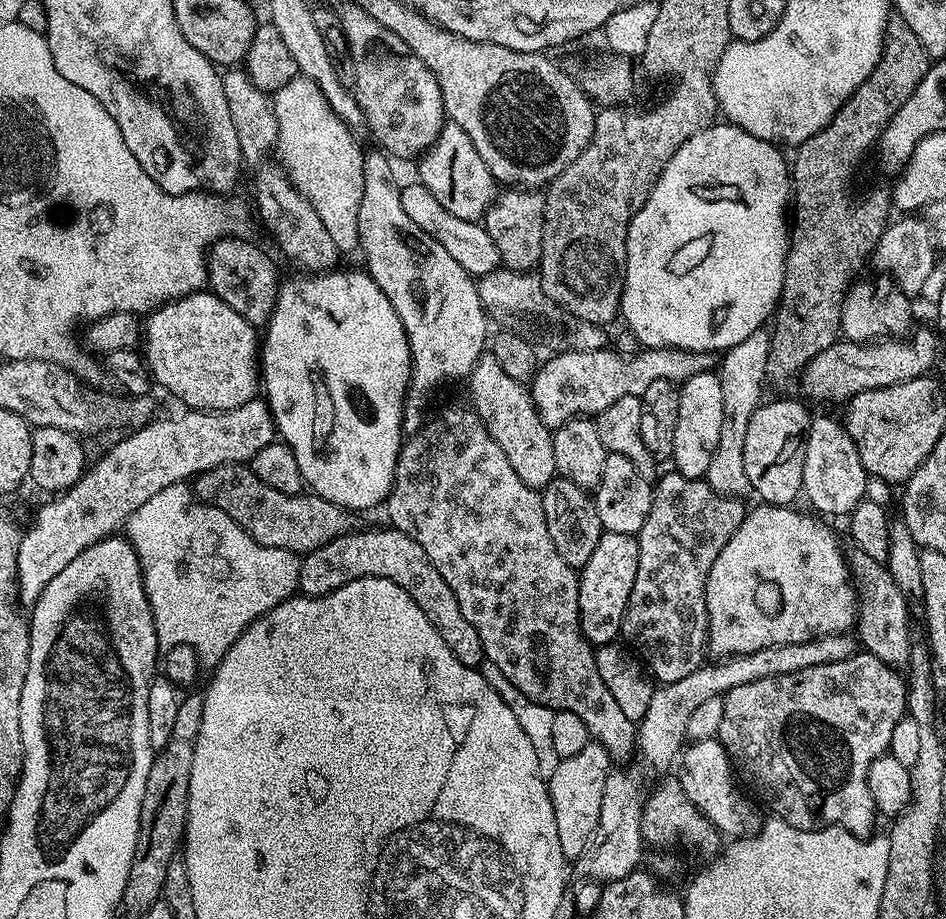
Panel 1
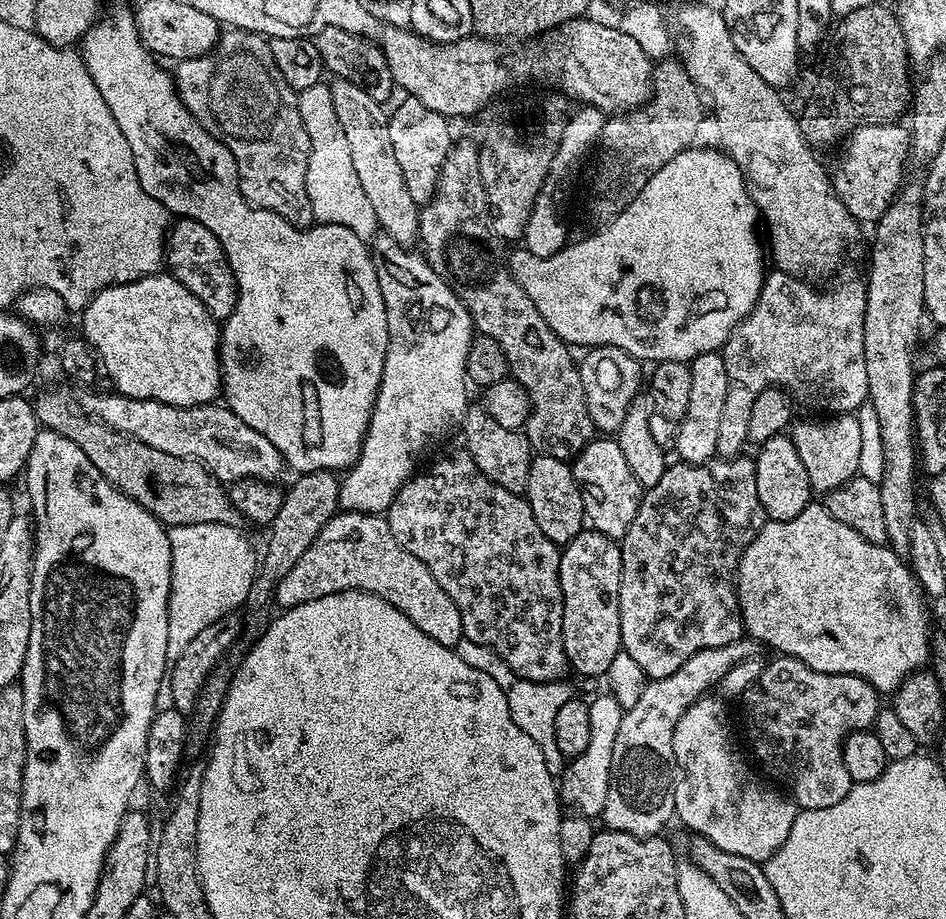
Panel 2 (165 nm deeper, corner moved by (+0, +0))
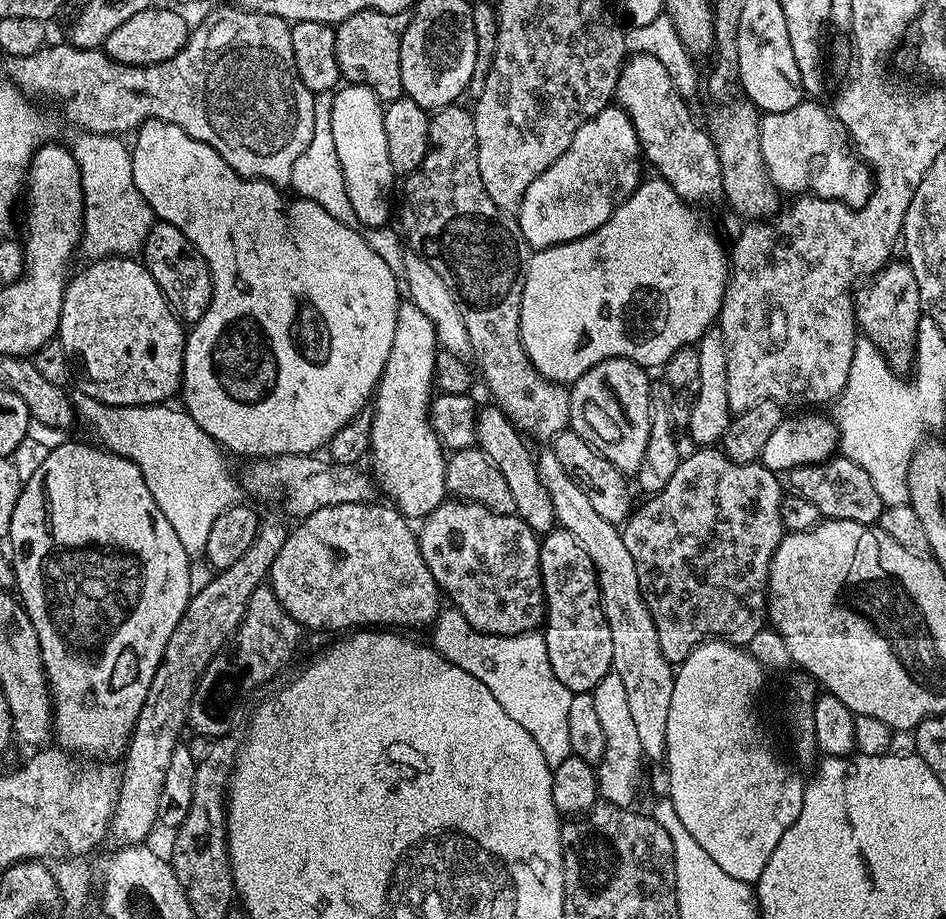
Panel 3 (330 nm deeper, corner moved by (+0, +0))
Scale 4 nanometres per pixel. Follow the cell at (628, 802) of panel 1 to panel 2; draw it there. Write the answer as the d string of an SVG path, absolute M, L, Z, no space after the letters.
M741 638L724 646L710 647L700 650L693 657L667 675L666 678L651 680L642 692L638 702L627 709L618 726L617 740L614 741L613 757L611 758L611 782L608 784L606 806L603 807L600 818L603 825L619 832L634 834L635 837L652 837L659 835L662 829L675 817L676 811L676 781L678 769L674 754L674 730L682 714L700 697L711 691L723 678L731 666L737 665L746 658L758 658L762 646L751 638Z

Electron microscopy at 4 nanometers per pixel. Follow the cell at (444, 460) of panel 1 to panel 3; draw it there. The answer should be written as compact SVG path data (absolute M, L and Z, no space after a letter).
M459 498L445 499L443 504L439 504L430 515L423 517L421 528L418 528L418 539L422 558L426 566L430 566L430 574L434 574L436 584L440 587L441 593L450 599L451 607L457 608L466 618L466 622L474 630L485 632L488 636L517 636L523 632L537 631L545 623L544 614L544 587L542 586L542 574L540 573L540 542L541 537L526 523L522 517L515 514L498 514L481 504L474 504L470 500Z

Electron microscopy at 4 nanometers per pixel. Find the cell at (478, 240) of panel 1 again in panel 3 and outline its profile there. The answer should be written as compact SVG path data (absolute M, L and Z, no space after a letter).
M645 179L640 183L598 230L565 244L555 244L553 248L541 248L533 251L528 257L526 282L522 286L520 337L530 362L544 377L553 380L555 384L571 386L578 378L582 378L582 374L586 374L586 370L590 370L594 366L598 366L598 362L606 362L610 358L633 360L635 364L645 370L663 369L673 354L678 350L695 345L704 337L705 332L717 323L720 307L724 301L724 291L728 285L730 256L726 251L726 244L724 248L723 242L704 225L703 218L696 213L699 211L689 201L683 200L664 180L651 179Z

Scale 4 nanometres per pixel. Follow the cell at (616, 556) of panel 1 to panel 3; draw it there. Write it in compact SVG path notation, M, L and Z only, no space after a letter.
M557 526L541 539L540 573L546 617L542 635L546 654L550 654L550 670L573 694L591 692L612 671L610 626L602 614L594 562L590 562L590 554L582 550L582 542L570 530Z

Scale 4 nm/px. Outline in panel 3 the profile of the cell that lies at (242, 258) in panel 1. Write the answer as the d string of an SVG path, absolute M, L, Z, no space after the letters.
M163 222L153 223L152 229L146 234L146 242L142 249L142 263L144 269L158 282L162 294L168 300L168 305L176 313L176 317L185 325L191 326L206 314L212 297L212 279L210 266L202 254L178 230L178 226Z

